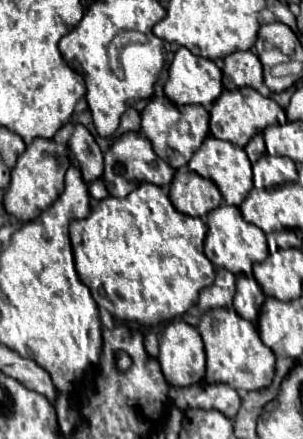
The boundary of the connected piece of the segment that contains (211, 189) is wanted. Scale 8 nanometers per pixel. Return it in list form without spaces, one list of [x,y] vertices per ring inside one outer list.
[[[178,168],[170,186],[170,200],[182,214],[204,216],[222,204],[222,194],[212,180],[206,180],[188,168]]]

